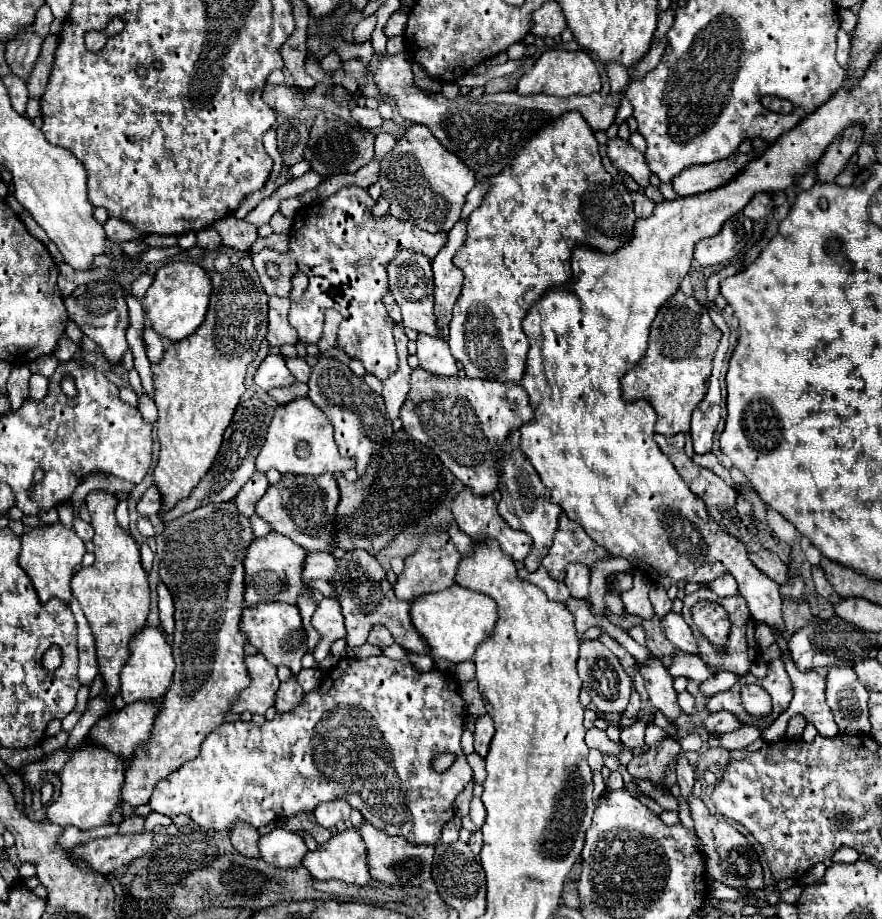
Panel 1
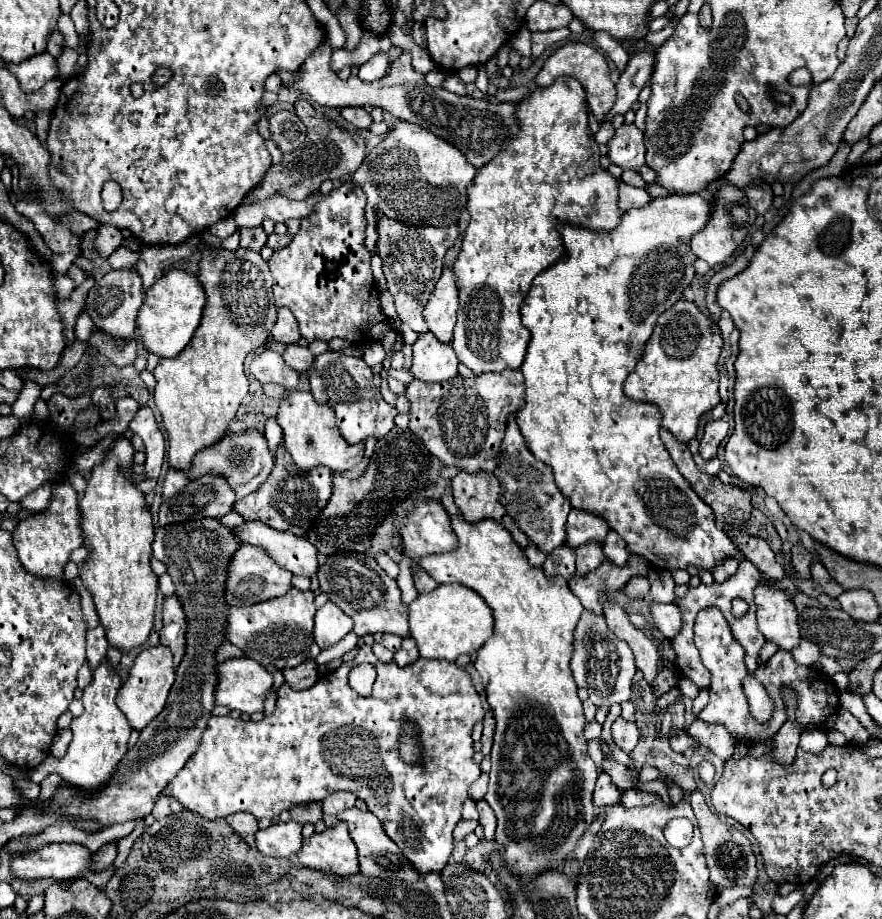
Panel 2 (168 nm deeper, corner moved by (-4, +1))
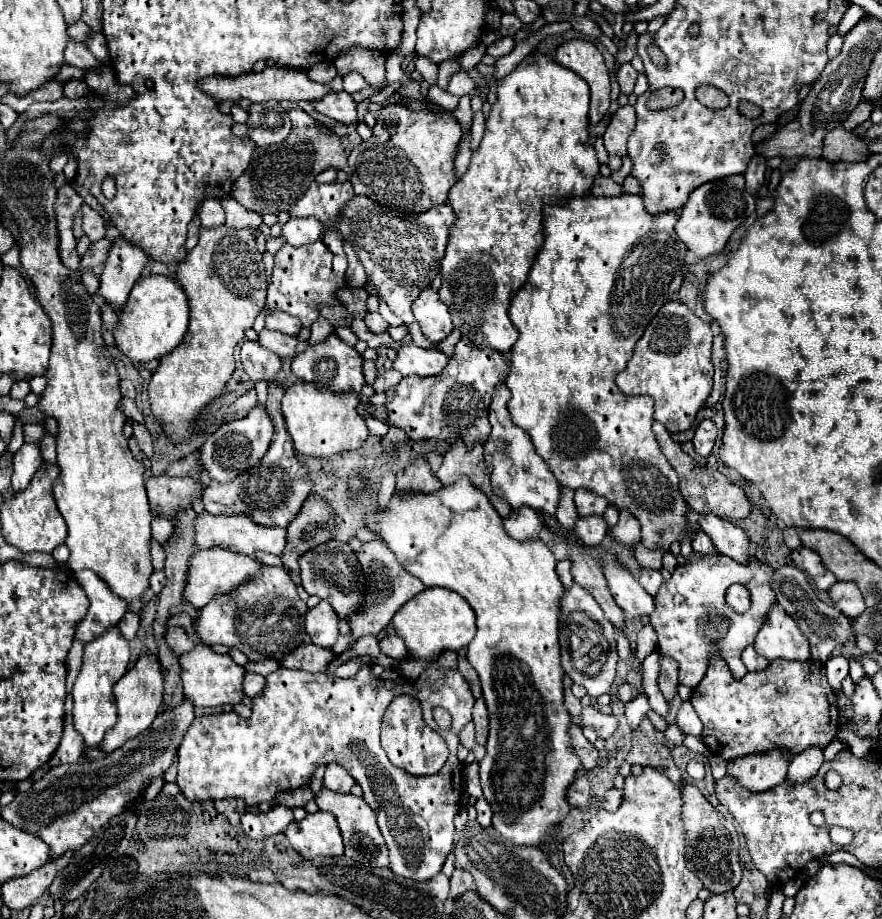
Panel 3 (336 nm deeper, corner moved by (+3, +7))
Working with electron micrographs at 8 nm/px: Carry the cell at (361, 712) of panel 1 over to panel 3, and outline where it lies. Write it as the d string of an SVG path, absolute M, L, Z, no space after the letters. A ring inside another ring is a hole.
M430 661L416 681L406 681L404 675L396 669L388 669L376 663L362 665L354 677L342 679L338 675L326 673L306 673L306 671L290 671L278 669L266 677L266 687L262 695L254 699L252 715L242 719L234 713L218 713L218 715L202 715L196 717L190 729L186 731L182 745L178 749L178 777L176 785L188 801L220 801L220 799L242 799L248 807L260 803L274 803L280 791L292 791L310 785L314 771L326 763L342 765L354 781L364 791L364 801L376 811L378 827L384 835L386 847L390 851L390 869L408 879L428 881L432 879L444 865L452 843L454 843L454 815L460 811L462 797L462 763L458 761L458 745L462 727L472 721L472 705L474 697L466 679L460 675L456 667L440 667L436 661ZM402 693L414 697L424 707L424 721L430 729L434 729L448 745L450 755L444 767L426 777L410 775L398 767L394 767L384 749L380 747L380 723L390 701ZM434 707L444 707L452 715L452 727L440 729L432 717Z

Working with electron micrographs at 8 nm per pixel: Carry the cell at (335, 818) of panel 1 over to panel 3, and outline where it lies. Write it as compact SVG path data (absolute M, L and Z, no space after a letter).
M330 763L326 765L324 787L330 791L338 791L338 793L350 793L350 789L354 787L354 779L350 777L346 769L338 767L338 763Z

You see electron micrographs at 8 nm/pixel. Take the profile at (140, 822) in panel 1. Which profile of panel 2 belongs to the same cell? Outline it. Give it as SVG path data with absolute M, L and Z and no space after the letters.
M105 843L97 853L93 853L93 873L105 871L117 857L117 849L113 843Z

